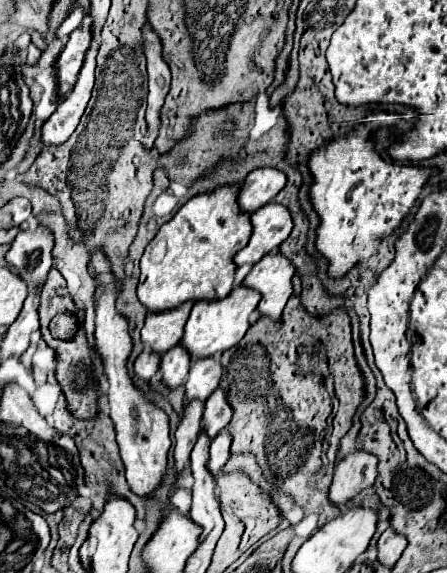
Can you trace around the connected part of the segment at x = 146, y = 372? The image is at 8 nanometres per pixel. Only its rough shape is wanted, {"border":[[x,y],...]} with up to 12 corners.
{"border":[[145,349],[135,361],[135,373],[151,379],[159,371],[161,355]]}

